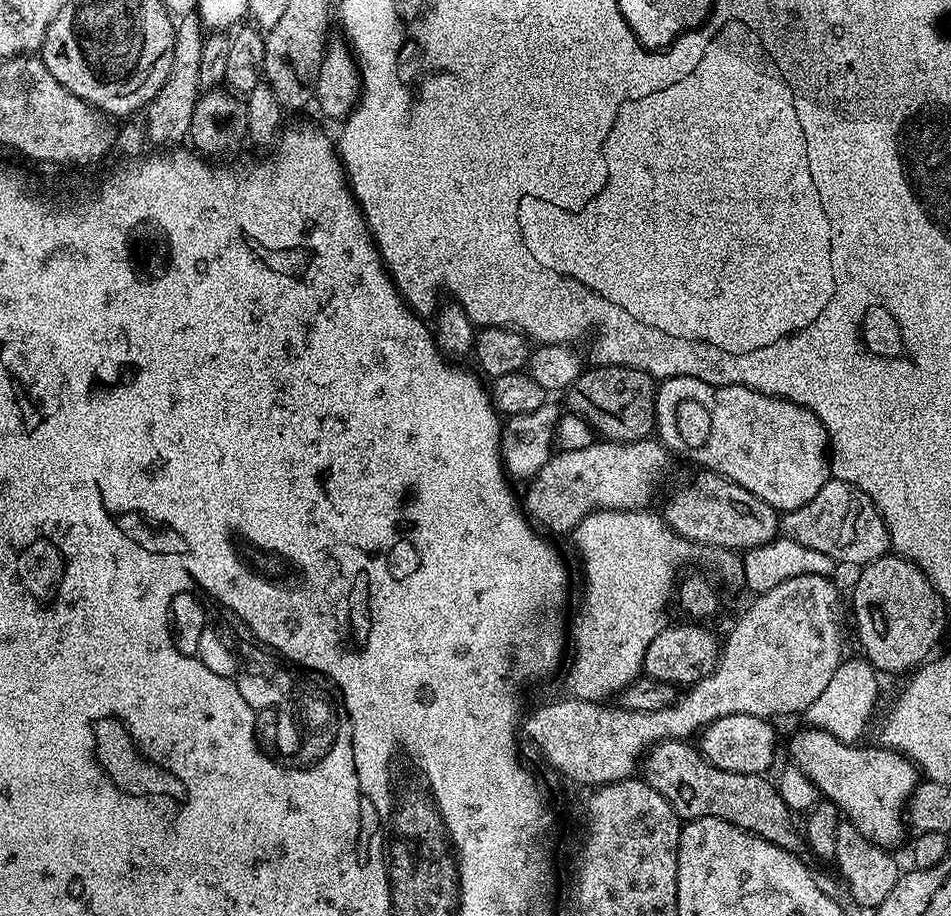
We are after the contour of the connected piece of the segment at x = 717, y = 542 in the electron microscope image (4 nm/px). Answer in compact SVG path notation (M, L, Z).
M716 472L697 473L689 484L674 489L664 500L662 515L674 532L695 546L706 544L711 550L747 550L777 538L782 520L776 509Z

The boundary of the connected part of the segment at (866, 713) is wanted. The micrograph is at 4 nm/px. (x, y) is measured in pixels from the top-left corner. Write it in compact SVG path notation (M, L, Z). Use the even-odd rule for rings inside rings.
M863 658L841 661L838 670L830 678L829 685L822 694L811 703L804 713L805 723L809 727L833 734L844 744L859 741L878 700L878 674L875 668Z

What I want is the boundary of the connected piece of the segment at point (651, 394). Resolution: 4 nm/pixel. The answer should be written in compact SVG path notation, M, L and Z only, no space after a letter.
M630 366L585 367L578 379L566 389L567 411L581 416L597 434L597 437L614 442L646 440L656 427L656 390L653 376Z

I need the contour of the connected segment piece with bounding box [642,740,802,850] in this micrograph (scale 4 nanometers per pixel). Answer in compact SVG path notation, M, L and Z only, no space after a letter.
M663 740L648 749L642 760L642 779L676 811L681 821L698 818L722 818L742 830L752 832L771 844L789 850L799 849L802 836L792 825L794 813L782 800L777 785L764 780L763 775L734 774L730 770L718 770L709 760L700 755L691 743L682 740Z

